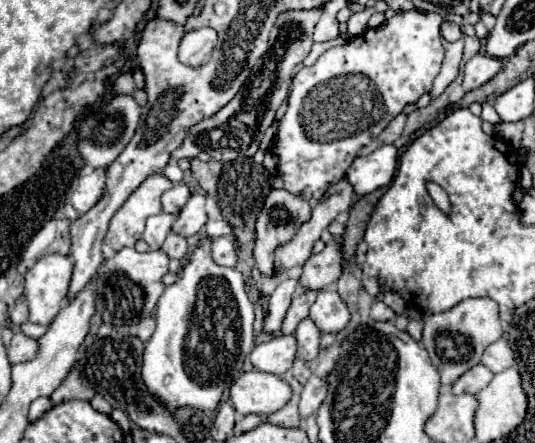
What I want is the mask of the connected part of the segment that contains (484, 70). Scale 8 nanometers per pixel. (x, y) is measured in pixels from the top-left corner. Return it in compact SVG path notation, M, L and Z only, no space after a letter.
M474 55L464 69L464 91L472 91L494 79L504 67L502 59L496 57L484 57L484 55Z

